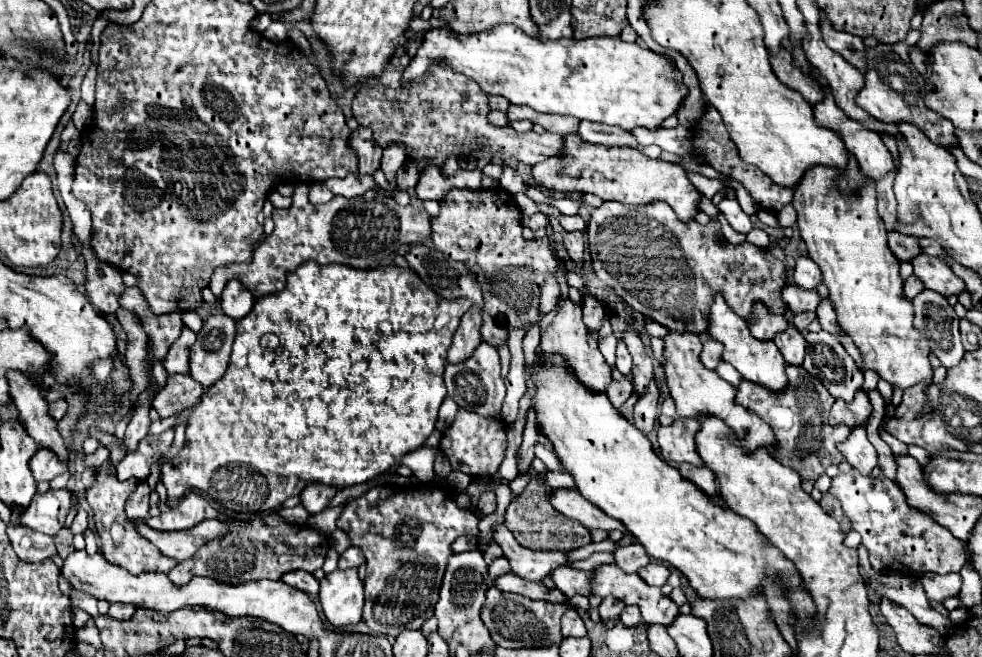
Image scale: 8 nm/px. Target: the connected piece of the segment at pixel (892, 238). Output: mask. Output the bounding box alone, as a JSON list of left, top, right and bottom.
[888,230,920,262]

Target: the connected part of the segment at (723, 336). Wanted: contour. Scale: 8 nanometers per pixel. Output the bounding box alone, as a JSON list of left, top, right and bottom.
[708,294,786,390]

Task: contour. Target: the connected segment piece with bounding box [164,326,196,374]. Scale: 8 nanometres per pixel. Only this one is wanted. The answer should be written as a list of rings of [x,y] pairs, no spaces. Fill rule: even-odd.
[[[188,326],[182,328],[180,338],[170,346],[164,366],[168,370],[168,374],[188,374],[188,354],[190,354],[190,346],[196,342],[196,332],[190,330]]]

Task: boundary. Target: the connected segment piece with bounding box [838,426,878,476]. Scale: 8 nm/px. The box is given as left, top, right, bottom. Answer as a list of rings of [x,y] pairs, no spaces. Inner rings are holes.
[[[858,426],[850,432],[850,436],[838,444],[840,452],[844,454],[844,458],[860,472],[860,474],[870,474],[872,468],[878,464],[876,460],[876,450],[874,446],[868,442],[866,438],[866,428]]]

